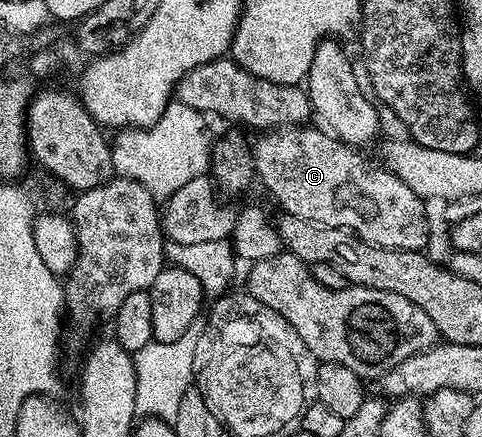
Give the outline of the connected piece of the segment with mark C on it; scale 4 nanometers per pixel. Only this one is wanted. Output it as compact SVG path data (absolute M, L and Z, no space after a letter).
M281 126L278 130L264 131L258 137L261 139L252 143L256 177L282 206L280 209L327 228L346 230L375 247L426 249L429 240L426 201L388 170L372 170L354 147L314 126Z

